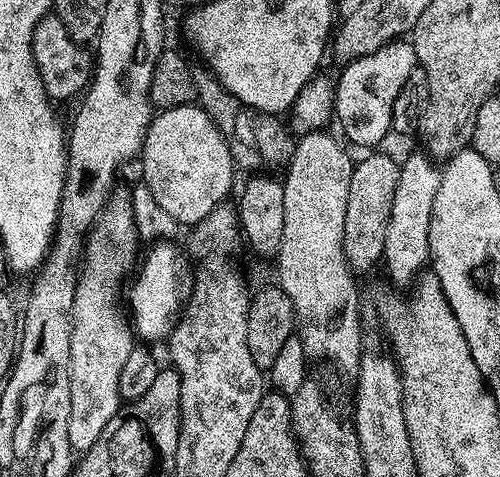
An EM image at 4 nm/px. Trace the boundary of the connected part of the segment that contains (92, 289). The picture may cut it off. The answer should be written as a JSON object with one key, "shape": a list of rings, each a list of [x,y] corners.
{"shape":[[[119,193],[113,194],[112,197],[108,200],[108,203],[104,207],[103,211],[100,212],[99,219],[96,220],[87,240],[86,240],[86,254],[82,260],[82,274],[79,276],[78,282],[76,284],[76,296],[74,297],[74,309],[72,310],[72,332],[70,333],[70,445],[72,446],[73,452],[76,453],[83,453],[85,451],[89,451],[89,449],[94,445],[94,441],[98,441],[98,437],[102,437],[102,429],[106,429],[106,425],[110,425],[110,421],[116,414],[121,410],[122,407],[122,400],[120,398],[119,393],[119,378],[122,376],[123,371],[123,365],[126,363],[127,357],[131,354],[132,349],[134,348],[134,342],[132,342],[132,339],[134,340],[134,328],[129,322],[129,320],[126,318],[125,312],[122,310],[120,312],[120,307],[118,304],[116,304],[116,290],[120,287],[120,278],[124,275],[124,270],[128,267],[128,262],[132,259],[132,254],[136,251],[136,243],[138,244],[138,236],[136,234],[136,225],[135,225],[135,218],[132,215],[132,201],[131,198],[127,194],[119,195]]]}

